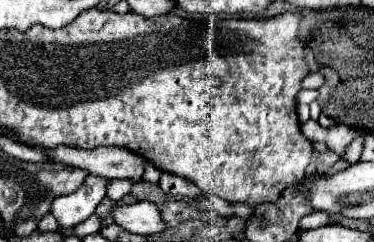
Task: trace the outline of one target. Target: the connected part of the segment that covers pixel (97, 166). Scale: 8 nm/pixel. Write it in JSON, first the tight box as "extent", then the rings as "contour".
{"extent":[44,148,144,184],"contour":[[[44,148],[44,152],[50,156],[52,162],[84,168],[96,176],[126,178],[136,184],[142,182],[144,158],[124,148],[94,148],[94,150],[80,150],[80,148],[46,150]]]}

